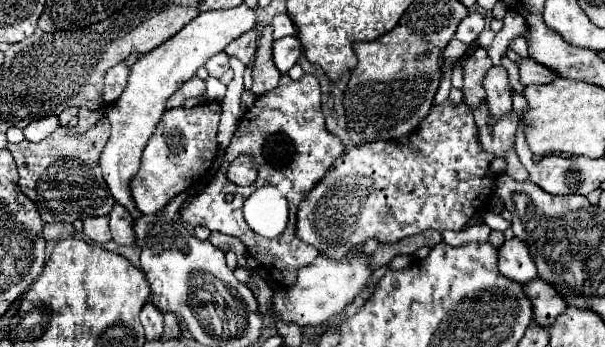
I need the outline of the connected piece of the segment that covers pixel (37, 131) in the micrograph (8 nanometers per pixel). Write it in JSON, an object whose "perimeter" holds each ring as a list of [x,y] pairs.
{"perimeter":[[[48,116],[48,118],[42,118],[42,120],[36,120],[36,122],[30,122],[26,128],[24,128],[24,138],[30,140],[30,142],[40,142],[44,140],[52,130],[58,128],[58,118],[54,116]]]}

